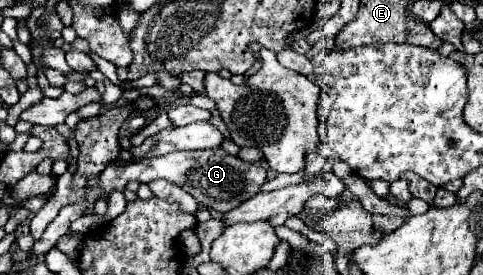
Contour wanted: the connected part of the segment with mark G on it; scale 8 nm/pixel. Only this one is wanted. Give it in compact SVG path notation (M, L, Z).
M211 148L211 150L195 150L195 152L185 152L185 150L169 152L165 156L141 158L127 166L109 164L99 174L99 178L101 178L101 188L105 192L123 190L129 180L137 180L141 184L155 182L155 180L167 180L167 182L181 186L185 192L189 192L195 200L205 204L209 210L229 212L259 192L261 184L265 182L265 168L245 162L237 156L231 156L223 148Z

